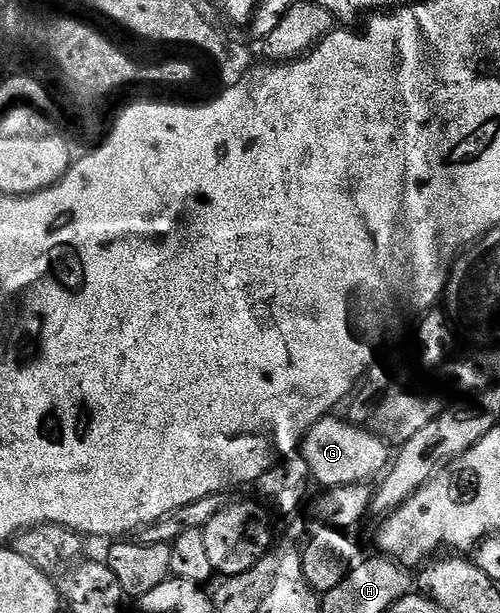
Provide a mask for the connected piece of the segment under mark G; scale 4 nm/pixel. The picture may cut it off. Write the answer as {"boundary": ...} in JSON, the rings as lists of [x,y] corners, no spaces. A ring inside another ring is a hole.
{"boundary":[[[338,415],[318,420],[300,446],[300,456],[308,463],[311,478],[326,489],[334,489],[337,485],[364,485],[373,482],[373,477],[381,478],[391,464],[392,449],[377,432],[367,429],[357,429],[341,421]]]}

